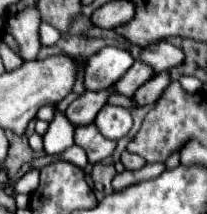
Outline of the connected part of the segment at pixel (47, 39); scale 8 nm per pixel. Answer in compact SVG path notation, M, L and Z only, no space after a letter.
M42 23L39 27L39 36L41 44L50 47L50 45L54 45L54 43L60 39L60 31L54 29L54 27L48 25L48 23Z

